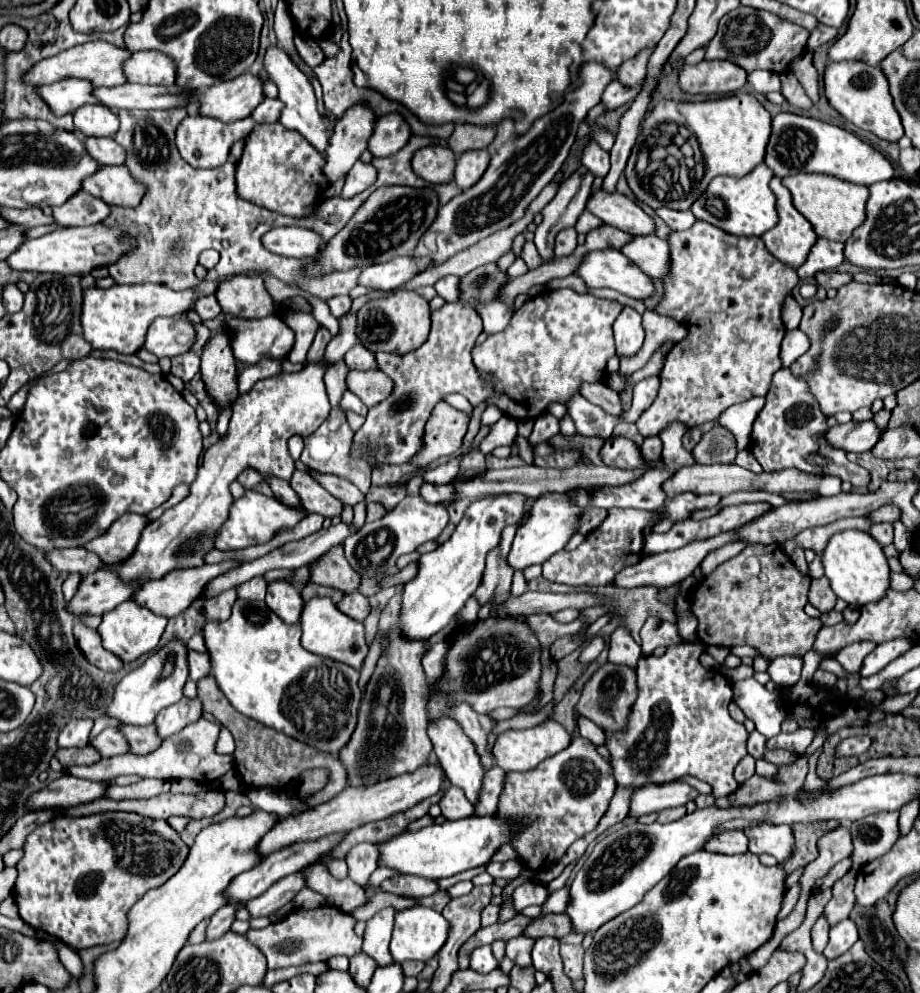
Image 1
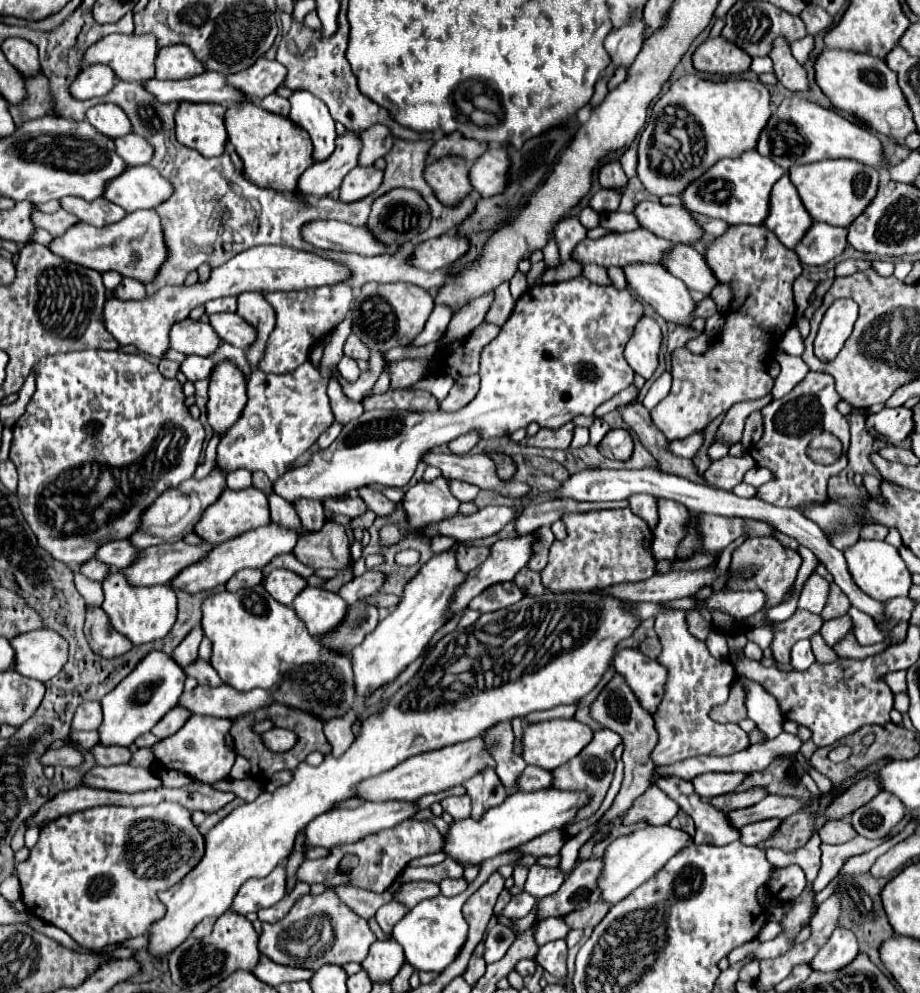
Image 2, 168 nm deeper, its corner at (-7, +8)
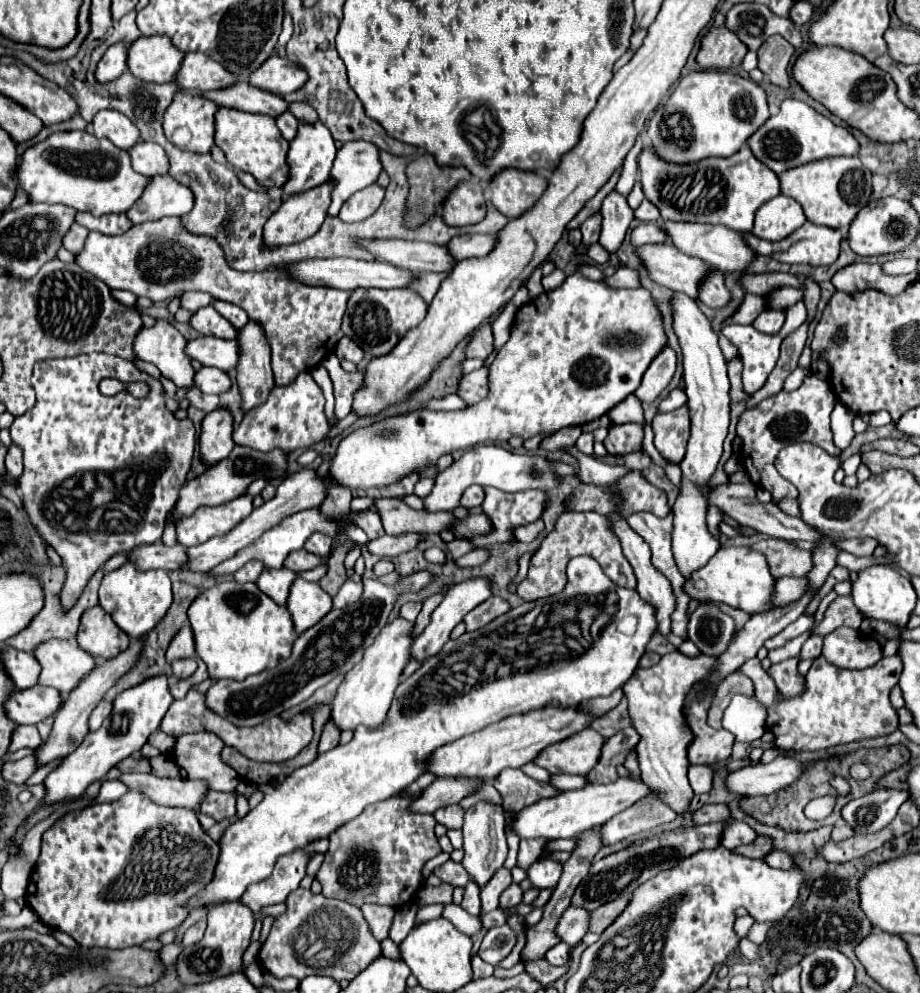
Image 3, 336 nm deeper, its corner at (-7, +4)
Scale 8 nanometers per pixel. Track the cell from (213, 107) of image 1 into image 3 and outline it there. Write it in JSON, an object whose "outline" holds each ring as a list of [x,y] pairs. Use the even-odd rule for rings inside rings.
{"outline":[[[271,55],[255,73],[251,73],[249,83],[273,95],[287,95],[307,81],[307,73],[297,65],[291,65],[285,57]]]}

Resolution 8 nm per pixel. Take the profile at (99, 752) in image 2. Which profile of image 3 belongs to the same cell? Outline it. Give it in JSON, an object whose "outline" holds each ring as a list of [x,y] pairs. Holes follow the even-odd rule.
{"outline":[[[127,757],[127,759],[123,759],[123,761],[117,763],[117,769],[119,769],[121,773],[135,773],[135,771],[145,771],[145,773],[147,773],[151,767],[149,767],[149,761],[147,761],[147,759]]]}

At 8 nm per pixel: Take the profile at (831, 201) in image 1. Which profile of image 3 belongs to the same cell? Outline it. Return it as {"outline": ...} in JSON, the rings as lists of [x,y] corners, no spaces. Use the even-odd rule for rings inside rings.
{"outline":[[[827,157],[823,161],[811,161],[799,169],[789,169],[779,175],[781,193],[793,197],[807,217],[815,225],[827,225],[847,233],[855,215],[869,203],[871,197],[871,171],[863,167],[859,157]]]}

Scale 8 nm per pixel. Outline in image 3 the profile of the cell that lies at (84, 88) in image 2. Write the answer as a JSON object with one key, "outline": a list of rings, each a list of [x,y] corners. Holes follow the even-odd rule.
{"outline":[[[123,43],[111,45],[95,69],[95,81],[103,83],[103,85],[109,81],[115,81],[117,77],[121,77],[127,71],[125,61],[127,61],[127,45],[123,45]]]}

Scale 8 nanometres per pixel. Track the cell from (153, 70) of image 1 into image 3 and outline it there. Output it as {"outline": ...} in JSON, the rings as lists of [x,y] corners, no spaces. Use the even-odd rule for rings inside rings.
{"outline":[[[185,53],[175,75],[175,83],[179,85],[179,89],[187,93],[221,89],[235,81],[237,77],[233,73],[227,73],[227,69],[223,69],[219,63],[211,61],[211,57],[203,53]]]}

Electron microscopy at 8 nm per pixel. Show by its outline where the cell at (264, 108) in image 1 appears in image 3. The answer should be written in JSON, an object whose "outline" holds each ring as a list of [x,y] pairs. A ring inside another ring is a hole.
{"outline":[[[285,111],[285,113],[281,113],[281,115],[275,117],[275,123],[277,123],[279,131],[283,133],[283,137],[285,137],[287,141],[291,141],[291,137],[295,137],[295,133],[297,133],[297,123],[299,123],[295,115],[291,115],[289,111]]]}

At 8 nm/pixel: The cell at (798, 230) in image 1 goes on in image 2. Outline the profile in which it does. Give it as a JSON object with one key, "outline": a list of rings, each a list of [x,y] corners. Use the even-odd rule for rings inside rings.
{"outline":[[[785,175],[783,179],[777,181],[777,185],[771,191],[769,215],[763,221],[763,225],[769,227],[769,231],[773,231],[785,247],[793,249],[803,237],[803,233],[811,227],[811,223],[813,219],[805,211],[797,195],[797,189]]]}

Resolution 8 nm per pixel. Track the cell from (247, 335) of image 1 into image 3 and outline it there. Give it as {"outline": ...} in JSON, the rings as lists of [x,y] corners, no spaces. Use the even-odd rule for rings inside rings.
{"outline":[[[211,305],[199,309],[191,317],[189,323],[201,335],[211,335],[211,337],[221,337],[221,339],[235,339],[235,335],[237,335],[237,329],[227,319],[223,319]]]}

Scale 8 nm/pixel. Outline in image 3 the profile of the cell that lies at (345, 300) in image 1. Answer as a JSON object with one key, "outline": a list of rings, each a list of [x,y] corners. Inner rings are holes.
{"outline":[[[163,217],[157,221],[147,221],[141,225],[133,225],[123,235],[101,235],[101,233],[89,233],[85,239],[85,247],[81,253],[75,255],[75,263],[99,277],[105,285],[111,289],[127,289],[135,293],[137,297],[149,297],[151,301],[163,301],[167,297],[177,297],[183,291],[207,291],[213,299],[231,301],[247,311],[251,319],[263,325],[269,345],[271,345],[271,367],[275,375],[275,385],[289,385],[303,369],[313,369],[319,365],[321,359],[333,353],[339,337],[343,337],[341,331],[341,319],[349,301],[347,291],[329,289],[329,287],[307,287],[297,285],[289,279],[283,271],[263,271],[263,273],[239,273],[235,269],[229,269],[227,261],[223,259],[223,253],[215,241],[209,237],[195,237],[187,233],[181,225],[179,217]]]}

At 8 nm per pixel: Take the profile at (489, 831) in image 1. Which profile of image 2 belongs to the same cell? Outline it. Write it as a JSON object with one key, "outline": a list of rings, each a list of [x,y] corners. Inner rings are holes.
{"outline":[[[555,787],[533,793],[513,793],[503,801],[503,805],[489,809],[481,821],[473,821],[471,817],[455,821],[449,827],[443,851],[461,865],[479,865],[483,859],[515,849],[551,829],[563,829],[575,819],[575,813],[587,805],[587,801],[591,801],[591,797],[583,791],[559,791]]]}

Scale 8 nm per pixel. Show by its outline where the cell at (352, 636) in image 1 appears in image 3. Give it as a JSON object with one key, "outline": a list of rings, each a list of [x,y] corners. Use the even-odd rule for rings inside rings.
{"outline":[[[297,577],[289,593],[287,609],[295,621],[295,631],[303,633],[331,611],[331,597],[323,593],[317,583],[309,583]]]}

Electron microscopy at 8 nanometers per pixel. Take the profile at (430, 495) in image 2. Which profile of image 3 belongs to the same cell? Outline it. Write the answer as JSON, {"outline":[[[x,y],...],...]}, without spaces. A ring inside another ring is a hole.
{"outline":[[[477,445],[471,451],[465,451],[449,469],[445,469],[435,479],[433,491],[423,499],[423,505],[427,511],[455,511],[459,507],[461,493],[469,485],[491,485],[501,491],[525,491],[525,489],[541,489],[549,491],[557,485],[557,477],[549,469],[549,461],[543,457],[531,457],[531,455],[519,455],[513,451],[507,451],[499,445]]]}

